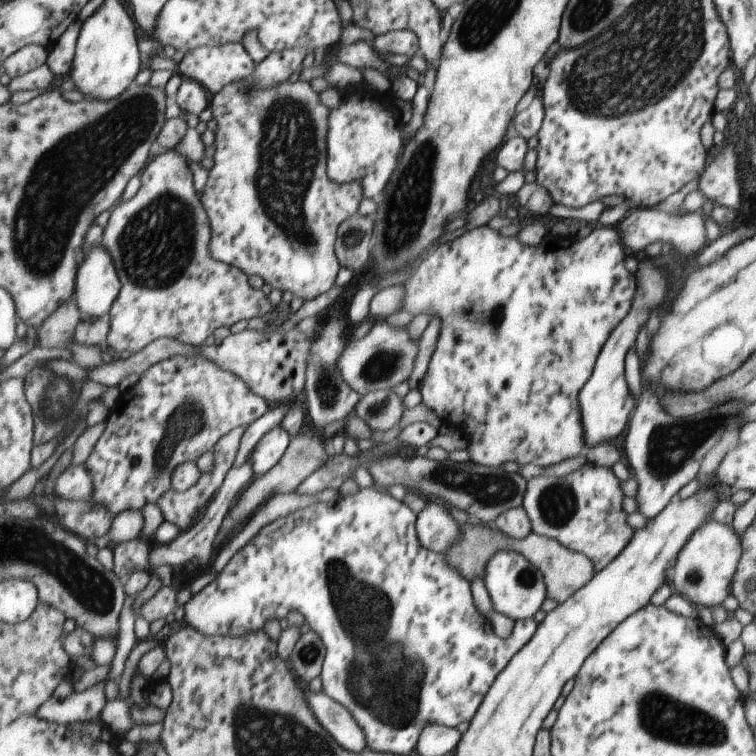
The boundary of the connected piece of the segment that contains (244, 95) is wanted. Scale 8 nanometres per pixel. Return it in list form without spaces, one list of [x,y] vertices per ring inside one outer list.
[[[241,80],[211,95],[209,107],[217,124],[216,151],[214,165],[201,194],[213,234],[209,252],[215,260],[235,265],[249,276],[260,276],[275,290],[291,292],[304,301],[313,300],[335,282],[339,270],[334,251],[337,230],[343,220],[357,213],[357,206],[363,199],[361,186],[359,182],[337,184],[326,175],[329,109],[317,100],[317,94],[307,81],[290,83],[285,80],[259,92],[251,92],[249,85],[249,81]]]

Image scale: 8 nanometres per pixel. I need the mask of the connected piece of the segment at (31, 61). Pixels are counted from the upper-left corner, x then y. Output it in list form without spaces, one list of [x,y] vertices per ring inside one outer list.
[[[41,44],[27,45],[2,61],[3,71],[12,79],[23,76],[40,66],[48,59],[47,47]]]

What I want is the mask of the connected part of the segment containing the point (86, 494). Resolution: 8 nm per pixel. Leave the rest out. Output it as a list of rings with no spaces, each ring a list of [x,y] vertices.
[[[85,463],[69,466],[56,480],[54,494],[61,500],[87,501],[95,492],[95,480]]]

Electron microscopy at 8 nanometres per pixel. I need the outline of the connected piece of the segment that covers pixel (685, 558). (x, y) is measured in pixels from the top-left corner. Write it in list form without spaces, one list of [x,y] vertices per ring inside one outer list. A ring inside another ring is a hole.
[[[714,519],[703,522],[695,534],[683,544],[671,568],[671,589],[684,596],[694,607],[719,606],[729,592],[729,582],[741,556],[739,536]]]

